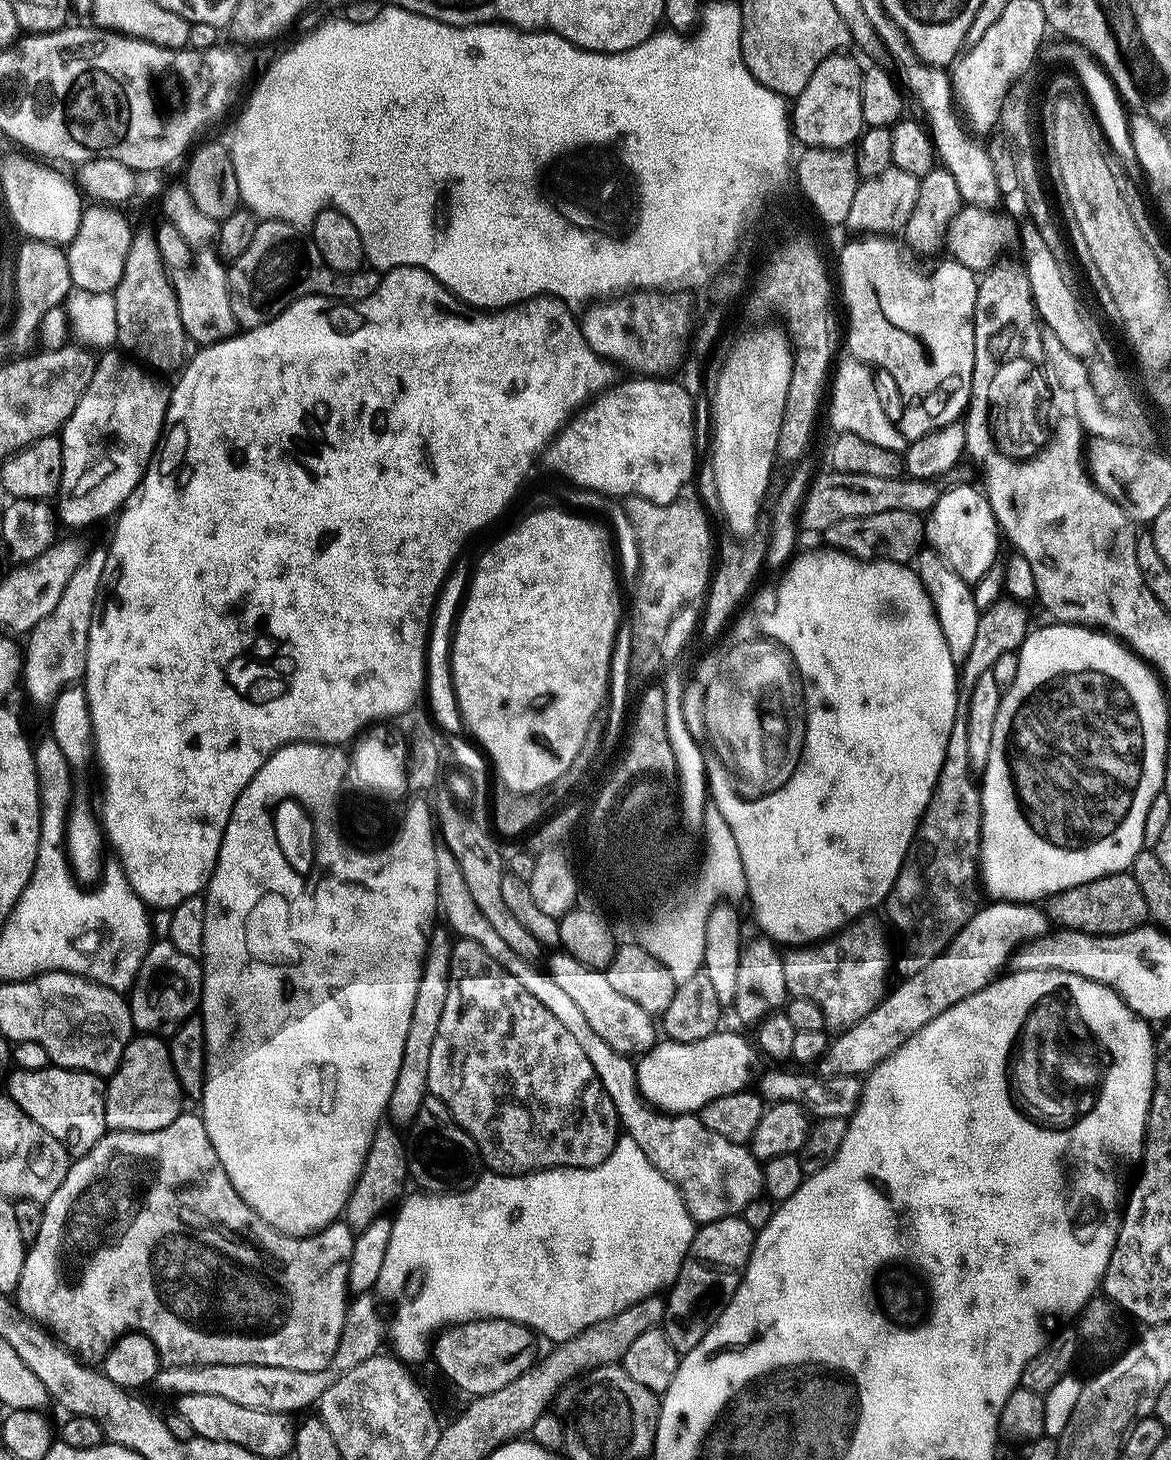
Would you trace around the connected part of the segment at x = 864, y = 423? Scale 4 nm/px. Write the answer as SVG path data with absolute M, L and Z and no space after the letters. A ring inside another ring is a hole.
M847 359L835 365L830 380L830 395L826 400L829 422L836 427L837 433L858 434L858 438L866 438L866 442L874 442L874 446L886 446L886 450L906 453L910 441L902 434L899 423L893 417L892 420L888 417L888 412L880 401L880 392L876 389L876 380L872 377L873 369L863 360Z

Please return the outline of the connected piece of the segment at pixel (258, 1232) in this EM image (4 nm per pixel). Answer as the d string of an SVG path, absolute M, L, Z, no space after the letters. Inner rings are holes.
M182 1114L182 1115L181 1115L181 1116L179 1116L179 1117L178 1117L178 1118L174 1118L174 1122L170 1122L170 1126L166 1126L166 1127L165 1127L165 1128L163 1128L163 1129L162 1129L162 1130L150 1130L150 1131L149 1131L149 1132L114 1132L114 1131L111 1131L111 1130L108 1130L108 1131L105 1131L105 1134L104 1134L104 1136L103 1136L103 1137L102 1137L102 1138L101 1138L101 1140L100 1140L100 1141L99 1141L99 1142L98 1142L98 1143L97 1143L97 1144L95 1144L95 1146L94 1146L94 1147L93 1147L93 1148L92 1148L92 1149L91 1149L91 1150L90 1150L90 1151L88 1151L88 1153L87 1153L87 1154L85 1154L85 1156L77 1156L77 1157L75 1157L75 1159L73 1159L73 1160L72 1160L72 1161L71 1161L71 1163L69 1163L69 1165L68 1165L68 1179L67 1179L67 1181L68 1181L68 1182L69 1182L69 1183L70 1183L70 1188L71 1188L71 1184L72 1184L72 1194L71 1194L71 1196L70 1196L70 1198L69 1198L69 1200L68 1200L68 1204L67 1204L67 1205L66 1205L66 1206L65 1206L65 1207L64 1207L64 1208L63 1208L63 1210L62 1210L62 1214L61 1214L61 1215L60 1215L60 1216L59 1216L59 1218L58 1218L58 1214L57 1214L57 1212L56 1212L56 1211L54 1211L54 1210L50 1210L50 1209L51 1209L51 1208L48 1208L48 1209L45 1209L45 1210L44 1210L44 1211L43 1211L43 1214L42 1214L42 1218L41 1218L41 1229L40 1229L40 1230L39 1230L39 1231L38 1231L38 1236L37 1236L37 1240L36 1240L36 1241L34 1241L34 1242L33 1242L33 1243L32 1243L32 1244L31 1244L31 1245L30 1245L30 1247L29 1247L29 1248L28 1248L28 1249L27 1249L27 1251L25 1251L25 1253L24 1253L24 1265L23 1265L23 1266L22 1266L22 1278L21 1278L21 1279L20 1279L20 1281L19 1281L19 1282L18 1282L18 1286L17 1286L17 1287L16 1287L16 1291L15 1291L15 1293L14 1293L14 1303L15 1303L15 1305L16 1305L16 1307L17 1307L17 1309L19 1309L19 1311L20 1311L20 1312L21 1312L21 1313L23 1313L23 1315L24 1315L24 1316L25 1316L25 1317L27 1317L27 1319L29 1319L29 1320L31 1320L31 1321L33 1321L33 1322L35 1322L35 1323L37 1323L37 1324L39 1324L39 1325L41 1325L41 1326L43 1326L43 1327L44 1327L44 1328L45 1328L45 1329L47 1329L47 1331L48 1331L48 1332L49 1332L49 1333L51 1333L51 1335L52 1335L52 1336L53 1336L53 1337L55 1337L55 1339L57 1339L57 1340L59 1340L59 1341L60 1341L60 1343L61 1343L61 1344L63 1344L63 1345L64 1345L64 1347L65 1347L65 1348L67 1348L67 1349L69 1349L69 1350L71 1350L71 1351L72 1351L72 1352L73 1352L73 1353L75 1353L75 1355L76 1355L76 1356L77 1356L77 1357L79 1357L79 1359L80 1359L80 1360L81 1360L81 1361L84 1361L84 1362L100 1362L100 1361L103 1361L103 1359L104 1359L104 1356L105 1356L105 1354L106 1354L106 1353L108 1353L108 1351L109 1351L109 1350L110 1350L110 1346L111 1346L111 1345L112 1345L112 1343L113 1343L113 1342L114 1342L114 1341L116 1341L116 1340L117 1340L117 1339L118 1339L118 1337L119 1337L119 1336L125 1336L125 1334L126 1334L126 1333L127 1333L127 1332L141 1332L141 1333L142 1333L142 1334L146 1334L146 1338L150 1338L150 1342L154 1342L154 1346L155 1346L155 1347L156 1347L156 1349L157 1349L157 1350L158 1350L158 1354L159 1354L159 1355L160 1355L160 1363L161 1363L161 1365L164 1365L164 1366L167 1366L167 1367L170 1367L170 1368L177 1368L177 1367L178 1367L178 1366L186 1366L186 1367L187 1367L187 1368L195 1368L195 1367L196 1367L196 1365L198 1365L198 1364L253 1364L253 1365L254 1365L254 1366L282 1366L282 1367L283 1367L283 1368L285 1368L285 1369L286 1369L286 1370L310 1370L310 1371L311 1371L311 1372L313 1372L313 1371L314 1371L314 1370L322 1370L322 1369L323 1369L323 1368L324 1368L324 1367L325 1367L325 1366L327 1366L327 1364L328 1364L328 1363L329 1363L329 1362L331 1362L331 1360L332 1360L332 1359L333 1359L333 1358L334 1358L334 1354L335 1354L335 1353L336 1353L336 1351L337 1351L337 1350L338 1350L338 1342L339 1342L339 1341L340 1341L340 1339L341 1339L341 1338L342 1338L342 1330L343 1330L343 1329L344 1329L344 1319L345 1319L345 1318L346 1318L346 1314L347 1314L347 1313L348 1313L348 1306L349 1306L349 1303L350 1303L350 1293L349 1293L349 1291L348 1291L348 1271L349 1271L349 1270L350 1270L350 1258L351 1258L351 1257L352 1257L352 1242L353 1242L353 1239L354 1239L354 1233L353 1233L353 1231L352 1231L352 1229L351 1229L351 1228L349 1228L349 1227L348 1227L348 1225L347 1225L347 1224L345 1224L345 1223L343 1223L343 1222L337 1222L337 1223L334 1223L334 1224L328 1224L328 1225L326 1225L326 1226L325 1226L325 1227L324 1227L324 1229L323 1229L323 1230L321 1230L321 1232L313 1232L313 1233L312 1233L312 1235L311 1235L311 1236L288 1236L288 1235L286 1235L286 1233L285 1233L285 1232L279 1232L279 1231L278 1231L278 1230L277 1230L277 1229L276 1229L276 1228L272 1228L272 1227L270 1227L270 1225L268 1225L268 1224L267 1224L267 1223L266 1223L266 1222L265 1222L265 1220L263 1220L263 1219L262 1219L262 1218L258 1218L258 1214L257 1214L257 1213L256 1213L256 1212L255 1212L255 1211L254 1211L254 1210L250 1210L250 1206L246 1206L246 1202L242 1202L242 1198L241 1198L241 1197L240 1197L240 1195L239 1195L239 1194L238 1194L238 1190L234 1190L234 1186L233 1186L233 1185L232 1185L232 1183L231 1183L231 1182L230 1182L230 1178L229 1178L229 1177L228 1177L228 1175L227 1175L227 1174L226 1174L226 1170L222 1170L222 1162L221 1162L221 1161L220 1161L220 1159L219 1159L219 1158L218 1158L218 1154L217 1154L217 1153L216 1153L216 1151L215 1151L215 1150L214 1150L214 1146L213 1146L213 1145L212 1145L212 1143L211 1143L211 1142L210 1142L210 1138L209 1138L209 1137L208 1137L208 1135L207 1135L207 1134L206 1134L206 1126L205 1126L205 1125L204 1125L204 1122L203 1122L203 1119L201 1119L201 1117L200 1117L200 1116L199 1116L199 1115L196 1115L196 1116L188 1116L188 1114ZM93 1240L95 1240L95 1242L94 1242L94 1244L95 1244L95 1246L96 1246L96 1248L95 1248L95 1249L94 1249L94 1250L93 1250L93 1252L92 1252L92 1253L90 1253L90 1254L88 1254L88 1255L86 1255L86 1256L85 1256L85 1254L86 1254L86 1251L88 1251L88 1250L89 1250L89 1248L90 1248L90 1243L92 1243L92 1242L93 1242Z

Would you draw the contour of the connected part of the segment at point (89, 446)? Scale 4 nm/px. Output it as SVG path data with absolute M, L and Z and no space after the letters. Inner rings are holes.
M116 350L105 351L97 359L94 378L90 378L90 386L86 386L78 406L74 406L74 414L70 414L62 429L64 457L58 493L59 500L61 499L60 508L58 504L58 520L61 525L69 524L72 528L80 528L102 516L111 517L127 502L130 494L139 486L144 469L157 451L166 428L169 385L159 384L151 371L145 370L127 355L112 351Z

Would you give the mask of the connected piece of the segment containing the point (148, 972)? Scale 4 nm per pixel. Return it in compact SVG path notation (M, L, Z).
M157 939L144 953L140 973L130 989L132 1027L140 1034L171 1034L199 1009L204 970L195 956L182 954L167 939Z

